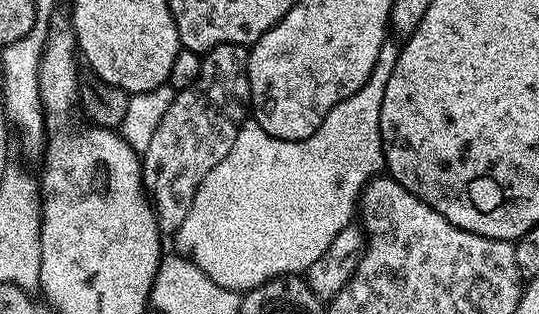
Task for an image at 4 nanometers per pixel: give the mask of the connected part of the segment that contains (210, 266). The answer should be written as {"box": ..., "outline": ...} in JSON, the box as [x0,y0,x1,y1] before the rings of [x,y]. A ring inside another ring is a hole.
{"box":[174,43,397,291],"outline":[[[385,43],[380,48],[376,66],[368,82],[354,96],[342,99],[342,103],[333,105],[329,113],[324,114],[322,127],[318,127],[318,131],[314,131],[314,135],[310,135],[304,141],[283,141],[262,131],[260,124],[254,119],[245,121],[243,127],[238,131],[238,139],[234,139],[234,147],[230,147],[230,155],[226,155],[226,159],[222,159],[222,163],[218,163],[218,167],[214,167],[214,171],[210,171],[210,175],[206,175],[206,179],[202,179],[202,183],[194,195],[190,215],[186,215],[184,226],[174,234],[174,241],[180,244],[179,252],[186,255],[188,260],[195,263],[210,279],[214,279],[214,283],[237,291],[253,289],[276,277],[283,277],[285,273],[303,274],[310,267],[310,263],[316,262],[326,252],[326,247],[330,247],[330,243],[334,243],[334,235],[338,235],[338,231],[347,229],[353,224],[358,213],[358,198],[361,190],[364,189],[368,181],[385,168],[384,148],[380,134],[382,95],[386,95],[386,83],[390,83],[390,75],[394,71],[397,52],[397,46]]]}

